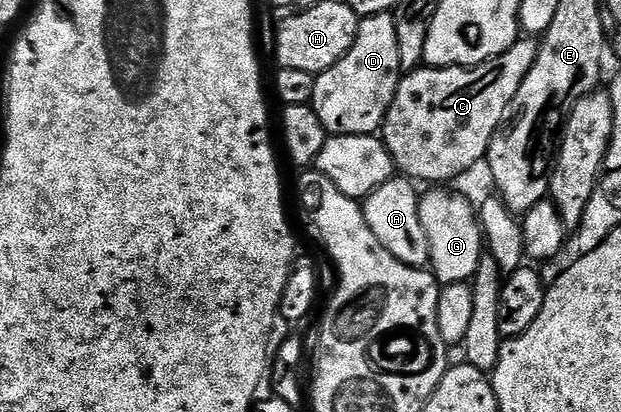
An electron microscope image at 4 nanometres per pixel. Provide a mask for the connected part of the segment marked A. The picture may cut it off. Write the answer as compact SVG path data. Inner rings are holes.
M394 176L369 193L363 202L363 213L379 244L383 244L383 248L387 248L395 260L408 266L425 268L429 266L429 245L427 232L423 232L423 224L419 224L419 190L416 188L410 179Z

